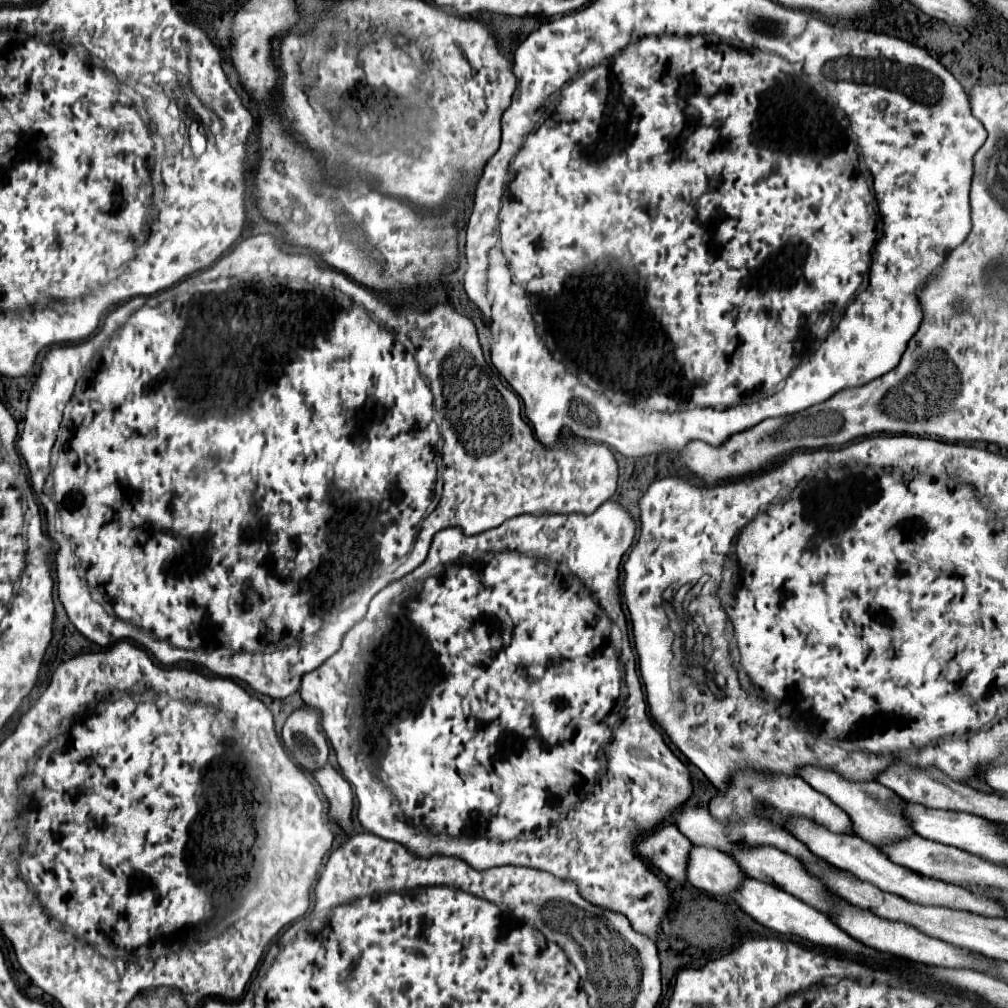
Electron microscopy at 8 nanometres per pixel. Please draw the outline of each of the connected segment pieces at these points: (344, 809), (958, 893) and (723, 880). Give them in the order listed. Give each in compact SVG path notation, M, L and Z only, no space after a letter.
M327 762L325 766L317 768L317 772L313 774L315 780L319 782L323 796L329 802L329 816L343 826L345 830L353 830L351 826L351 808L353 808L353 792L349 782Z
M789 816L783 820L785 828L799 840L803 842L809 852L813 852L817 858L833 864L833 866L841 866L841 870L849 870L851 874L857 874L857 878L861 880L869 880L873 882L879 890L885 892L893 892L909 902L917 902L917 904L933 904L933 906L945 906L945 908L959 908L959 910L967 910L967 912L975 912L981 916L997 916L997 918L1005 918L1005 914L1001 914L1001 906L997 906L997 902L985 902L983 898L973 898L973 894L965 894L965 890L957 890L957 886L935 880L935 878L927 878L921 876L909 868L897 866L893 862L889 862L885 858L885 854L877 854L877 848L869 842L865 842L863 838L859 838L857 834L837 834L827 830L825 826L817 824L811 818L805 816Z
M693 844L685 868L687 882L709 894L727 896L741 882L741 868L723 852L711 846Z

